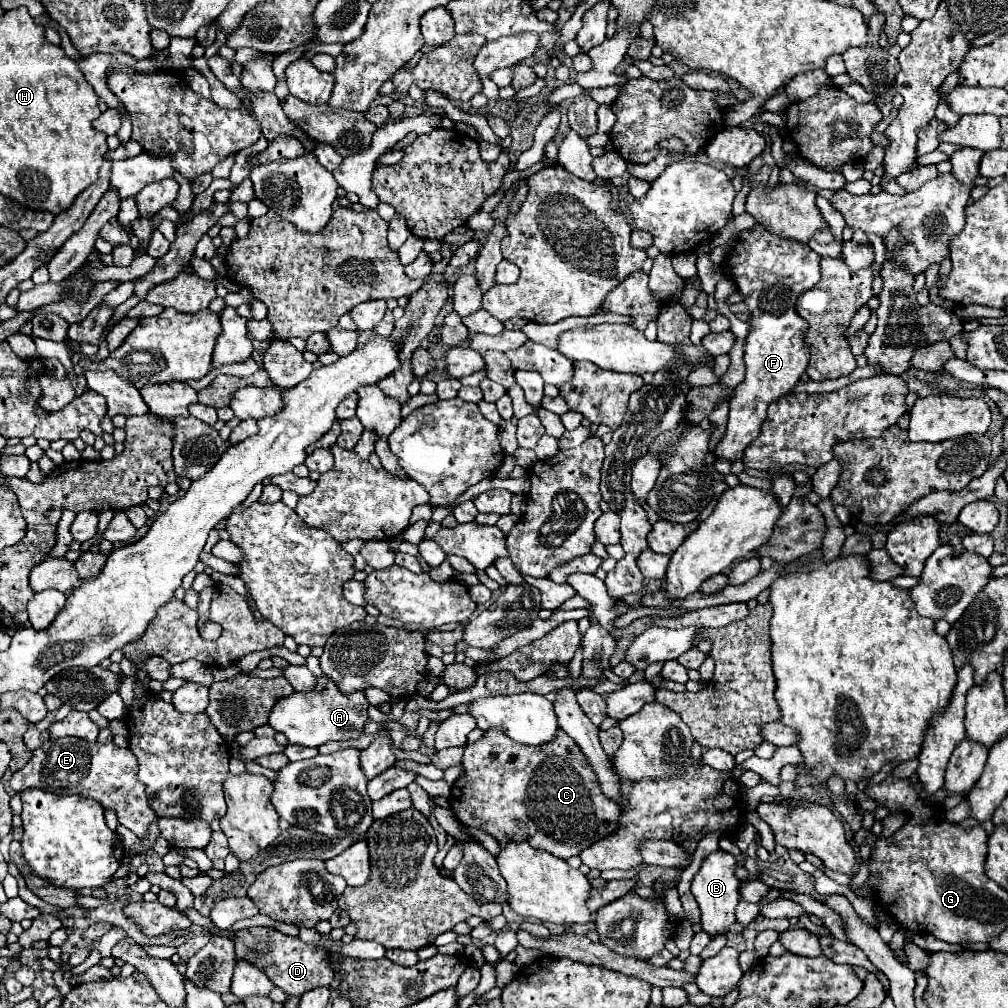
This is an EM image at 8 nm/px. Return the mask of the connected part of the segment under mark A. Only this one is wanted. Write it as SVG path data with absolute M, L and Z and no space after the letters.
M317 678L317 686L311 694L293 692L291 696L281 698L269 714L269 726L285 734L289 744L319 748L331 740L359 738L365 732L367 708L369 708L369 702L363 692L341 694L329 678Z

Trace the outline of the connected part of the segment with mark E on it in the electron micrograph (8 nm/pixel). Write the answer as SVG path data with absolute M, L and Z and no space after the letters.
M51 738L33 752L31 760L21 770L11 774L9 786L15 792L25 788L41 788L53 794L79 794L93 798L105 810L113 810L119 824L129 828L139 838L145 836L149 824L157 820L147 802L145 784L137 780L137 758L129 748L119 748L113 742L99 744L83 738Z

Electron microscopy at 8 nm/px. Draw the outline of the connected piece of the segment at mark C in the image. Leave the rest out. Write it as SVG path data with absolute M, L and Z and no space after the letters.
M487 730L479 742L467 744L461 764L465 766L465 774L451 786L449 806L461 824L491 834L501 848L511 842L529 842L537 850L545 850L567 860L619 830L619 804L603 798L587 758L583 758L575 740L563 730L559 730L559 738L555 738L555 742L547 742L543 746L519 746L517 742L511 742L503 730Z

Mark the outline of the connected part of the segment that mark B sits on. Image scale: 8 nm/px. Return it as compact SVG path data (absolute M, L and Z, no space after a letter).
M717 850L703 858L701 868L691 882L691 894L695 896L701 908L701 926L707 934L711 936L723 934L735 922L735 906L739 904L739 898L741 898L739 886L741 886L741 880L735 876L735 856L733 854Z

